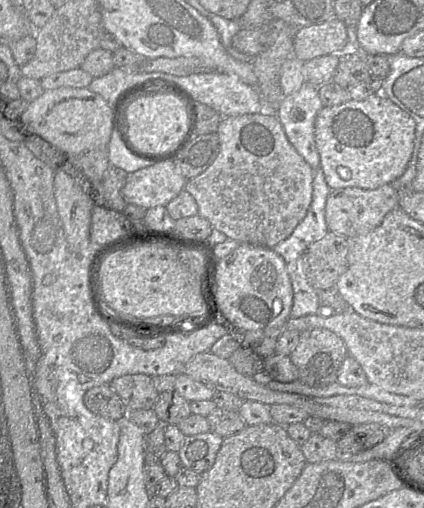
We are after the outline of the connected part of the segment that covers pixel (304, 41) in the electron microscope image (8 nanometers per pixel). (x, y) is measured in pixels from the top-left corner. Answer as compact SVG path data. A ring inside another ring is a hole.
M336 17L296 29L293 57L305 63L314 58L349 50L348 27Z

